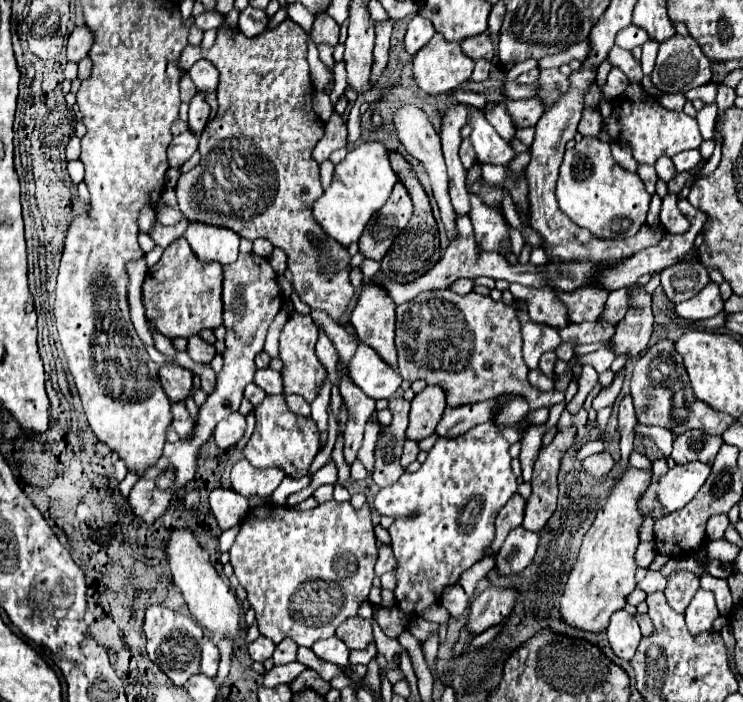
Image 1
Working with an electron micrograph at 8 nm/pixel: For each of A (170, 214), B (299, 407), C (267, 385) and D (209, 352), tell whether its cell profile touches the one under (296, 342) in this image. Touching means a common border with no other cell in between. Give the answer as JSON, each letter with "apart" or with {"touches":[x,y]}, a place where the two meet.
{"A":"apart","B":{"touches":[299,395]},"C":{"touches":[283,382]},"D":"apart"}

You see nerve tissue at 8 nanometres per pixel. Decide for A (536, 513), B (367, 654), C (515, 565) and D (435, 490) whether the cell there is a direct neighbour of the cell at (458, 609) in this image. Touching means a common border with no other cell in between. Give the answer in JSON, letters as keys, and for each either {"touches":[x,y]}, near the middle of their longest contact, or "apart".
{"A":"apart","B":"apart","C":"apart","D":{"touches":[445,589]}}

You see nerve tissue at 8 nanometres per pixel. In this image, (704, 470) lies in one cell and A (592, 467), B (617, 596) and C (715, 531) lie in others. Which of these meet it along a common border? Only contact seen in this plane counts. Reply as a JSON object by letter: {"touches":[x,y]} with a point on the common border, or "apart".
{"A":"apart","B":{"touches":[641,497]},"C":"apart"}

